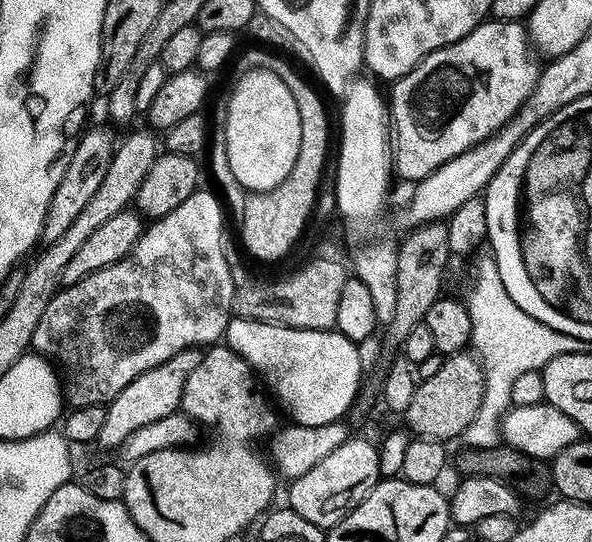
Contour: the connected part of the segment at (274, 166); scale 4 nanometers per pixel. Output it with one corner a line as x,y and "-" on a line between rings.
277,70
250,71
238,79
227,109
227,151
232,175
243,192
271,191
276,189
292,173
292,165
296,165
296,153
300,153
300,112
296,110
296,100
288,85
280,81

